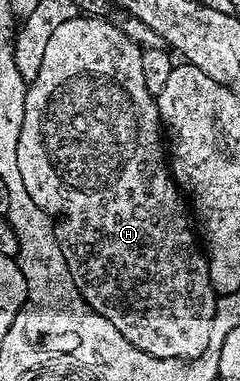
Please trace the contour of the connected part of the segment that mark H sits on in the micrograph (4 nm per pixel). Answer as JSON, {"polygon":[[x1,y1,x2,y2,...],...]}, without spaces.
{"polygon":[[79,16,56,28,56,33,48,40,44,51,44,60,40,63,40,72,36,80,28,83,24,100,24,124,20,124,20,144,16,150,16,164,20,168,20,180,24,180,24,188,28,188,28,196,36,200,36,204,50,217,54,224,54,234,60,244,60,252,64,252,64,260,68,264,68,272,72,272,72,280,80,292,80,296,93,308,124,340,128,340,136,348,148,352,157,358,181,358,189,360,199,358,208,348,208,340,214,323,216,295,210,279,210,264,200,245,187,199,174,180,168,165,168,150,162,147,164,127,158,117,158,104,155,95,148,92,148,84,144,84,144,64,142,63,142,47,126,35,121,25,113,26,105,17]]}

